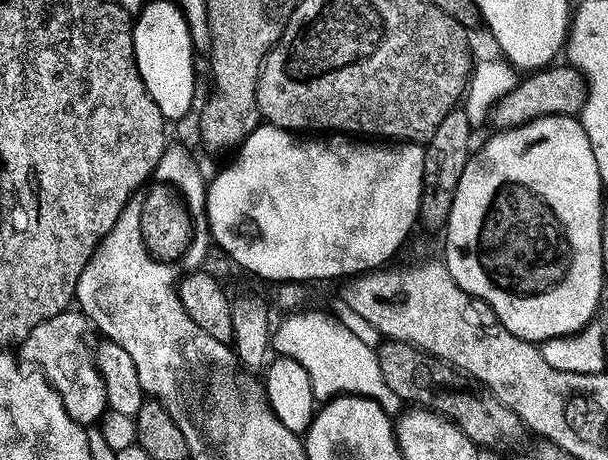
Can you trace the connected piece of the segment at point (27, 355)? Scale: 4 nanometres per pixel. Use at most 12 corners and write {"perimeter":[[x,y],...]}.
{"perimeter":[[68,308],[21,340],[84,428],[108,411],[105,380]]}

